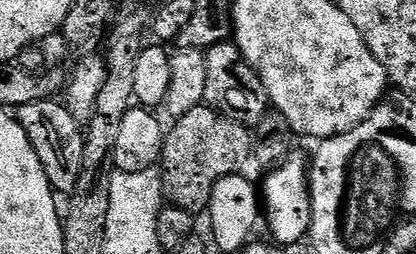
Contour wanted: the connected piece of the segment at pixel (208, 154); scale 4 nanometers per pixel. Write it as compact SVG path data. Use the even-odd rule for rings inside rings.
M199 106L167 129L158 171L164 183L165 201L193 214L205 211L214 186L222 178L237 175L252 158L254 136L245 125L226 118L213 108Z

